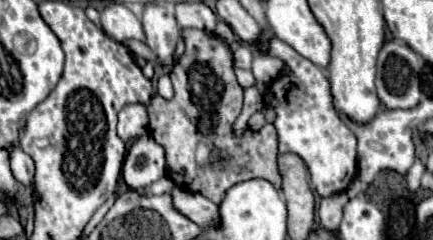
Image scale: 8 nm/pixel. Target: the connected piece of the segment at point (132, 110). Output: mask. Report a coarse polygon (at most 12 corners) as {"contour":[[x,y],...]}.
{"contour":[[127,105],[119,113],[123,141],[147,133],[145,105]]}

